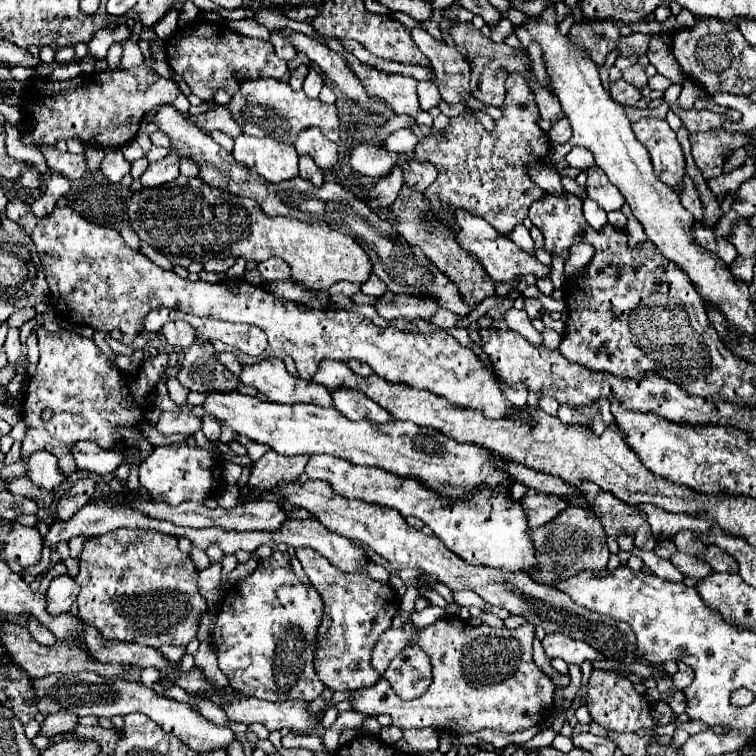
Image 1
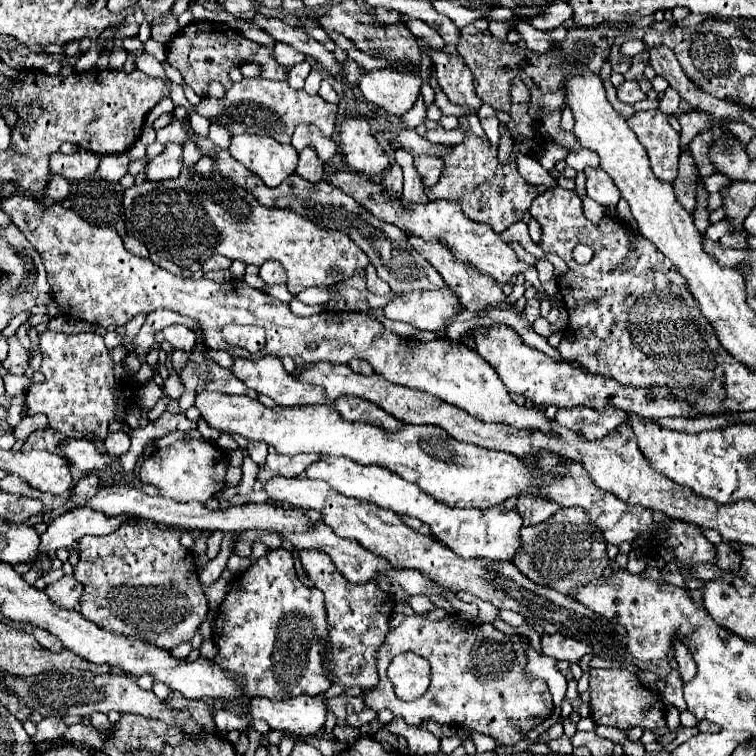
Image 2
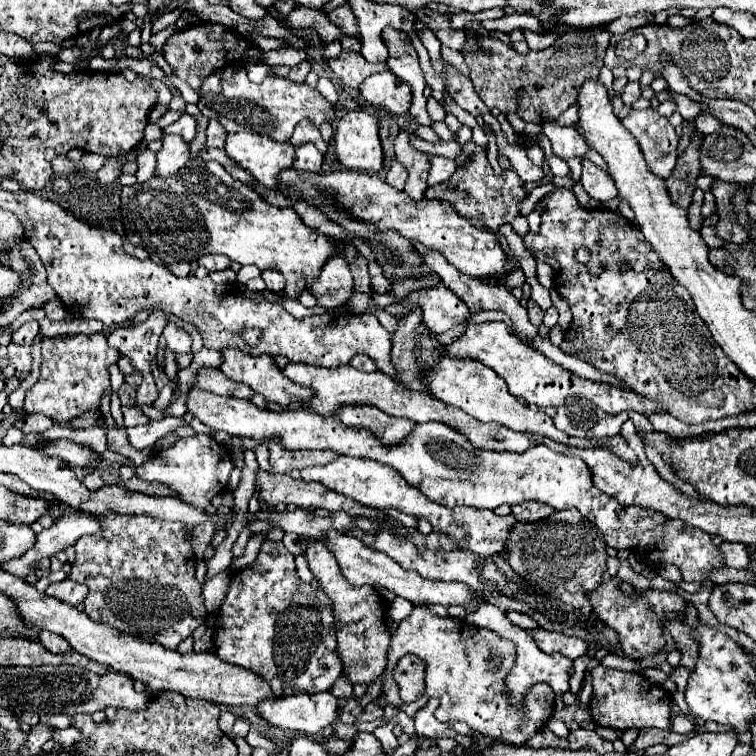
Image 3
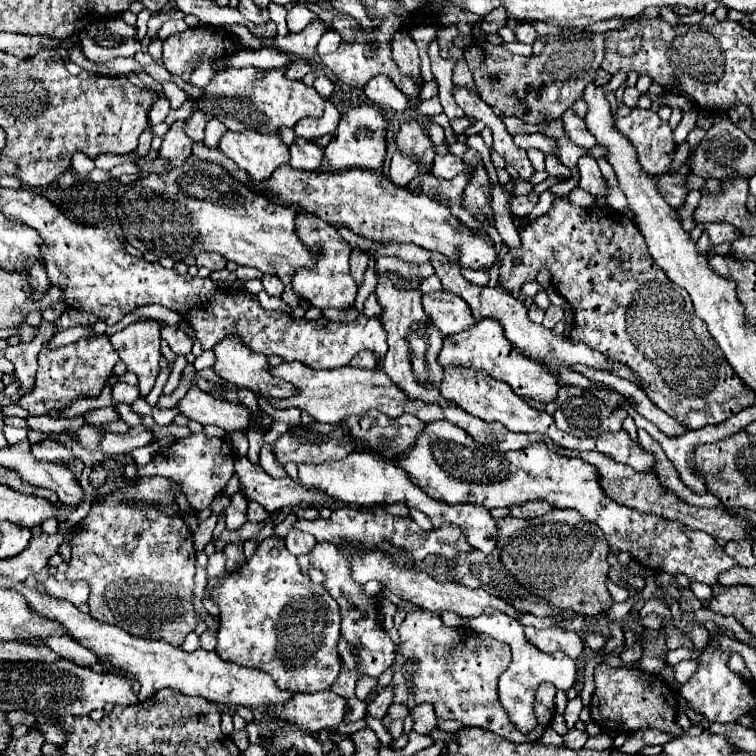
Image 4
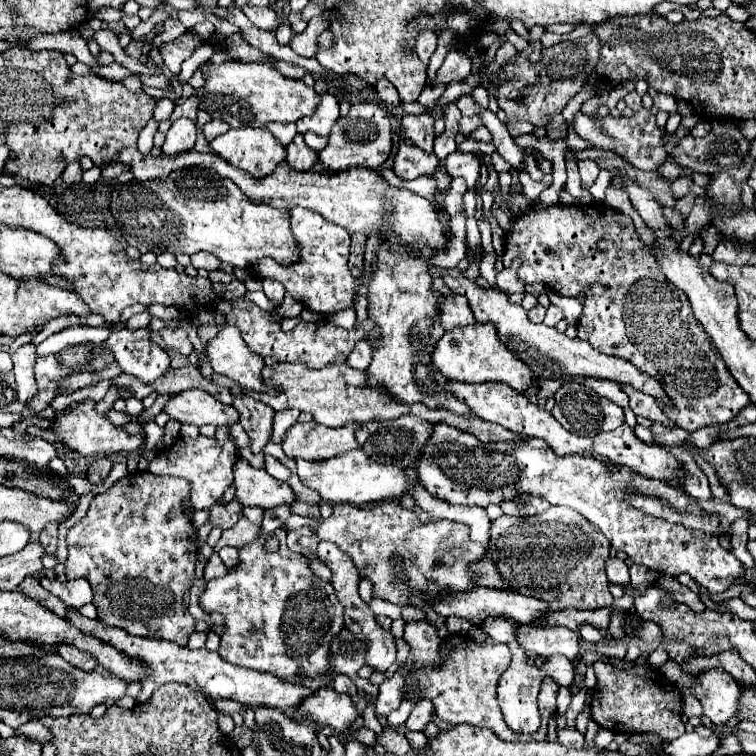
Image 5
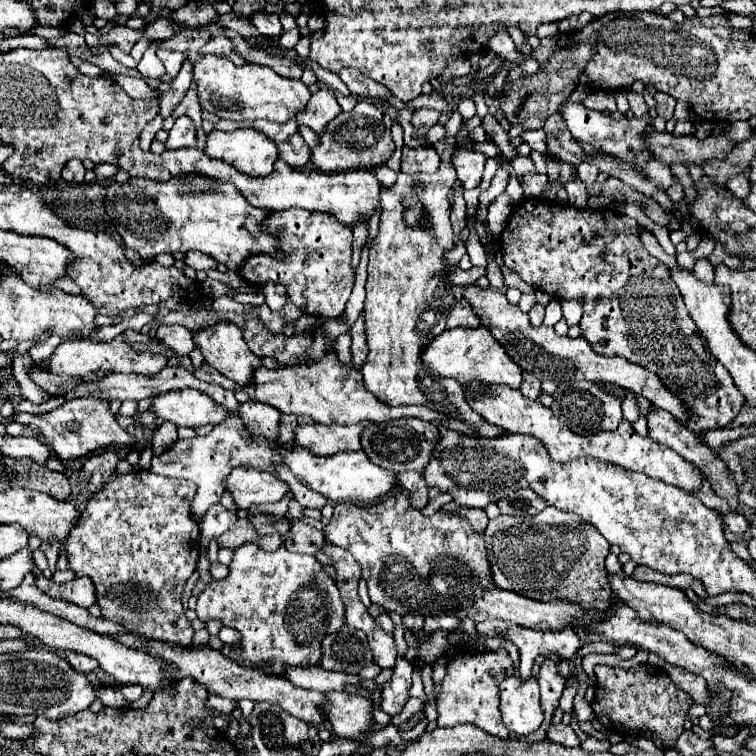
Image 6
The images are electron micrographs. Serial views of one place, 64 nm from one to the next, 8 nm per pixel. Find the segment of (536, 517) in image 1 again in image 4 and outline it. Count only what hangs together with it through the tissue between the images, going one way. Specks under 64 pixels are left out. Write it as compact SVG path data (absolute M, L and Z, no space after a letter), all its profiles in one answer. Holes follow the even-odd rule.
M532 500L532 502L524 502L524 504L512 504L510 506L510 516L516 516L516 518L536 518L536 516L544 516L550 510L552 510L552 506L548 502Z

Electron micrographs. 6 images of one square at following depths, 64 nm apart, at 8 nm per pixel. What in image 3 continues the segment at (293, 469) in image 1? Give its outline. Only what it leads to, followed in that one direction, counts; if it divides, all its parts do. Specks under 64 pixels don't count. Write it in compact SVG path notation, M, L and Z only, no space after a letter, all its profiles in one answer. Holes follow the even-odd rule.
M280 438L268 442L270 448L270 464L276 474L286 474L290 468L306 468L316 464L328 464L336 460L340 454L334 450L288 450L280 444Z

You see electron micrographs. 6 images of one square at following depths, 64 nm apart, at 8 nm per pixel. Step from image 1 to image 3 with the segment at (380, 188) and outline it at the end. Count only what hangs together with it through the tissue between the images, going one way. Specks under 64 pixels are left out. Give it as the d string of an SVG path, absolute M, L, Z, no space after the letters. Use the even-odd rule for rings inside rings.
M392 160L392 166L390 166L388 174L386 174L386 182L392 184L394 188L404 190L406 180L408 180L408 170L406 170L398 160Z

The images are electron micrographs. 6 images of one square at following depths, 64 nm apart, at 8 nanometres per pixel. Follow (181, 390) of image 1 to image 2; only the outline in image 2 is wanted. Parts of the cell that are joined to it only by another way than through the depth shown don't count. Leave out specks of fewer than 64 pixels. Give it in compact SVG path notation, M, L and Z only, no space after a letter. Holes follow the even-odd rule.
M170 370L168 378L166 378L166 382L164 382L164 390L166 390L166 392L170 394L170 398L174 398L174 400L178 400L178 398L182 396L184 384L182 384L180 376L176 374L176 370Z

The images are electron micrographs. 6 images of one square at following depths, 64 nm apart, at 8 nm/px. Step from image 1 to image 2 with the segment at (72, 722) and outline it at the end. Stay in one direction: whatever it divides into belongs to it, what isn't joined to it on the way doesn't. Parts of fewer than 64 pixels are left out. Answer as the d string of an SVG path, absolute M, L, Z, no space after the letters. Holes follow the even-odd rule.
M44 718L44 720L36 726L36 734L34 734L34 738L32 738L32 742L34 742L34 750L38 752L38 748L36 748L38 742L54 740L56 736L64 734L64 730L66 730L66 726L62 724L60 718Z

